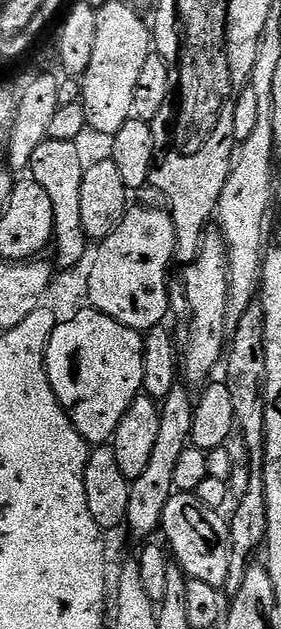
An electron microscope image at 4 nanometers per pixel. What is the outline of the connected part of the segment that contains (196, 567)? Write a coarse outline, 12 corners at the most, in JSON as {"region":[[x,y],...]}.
{"region":[[194,492],[165,503],[161,533],[187,578],[229,579],[231,526]]}

